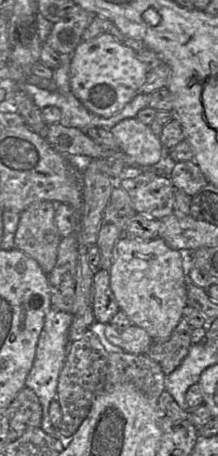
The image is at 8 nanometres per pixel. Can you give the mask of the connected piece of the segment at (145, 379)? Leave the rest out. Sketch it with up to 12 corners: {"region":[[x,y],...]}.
{"region":[[87,329],[71,342],[56,400],[71,438],[94,399],[131,383],[158,404],[166,375]]}

